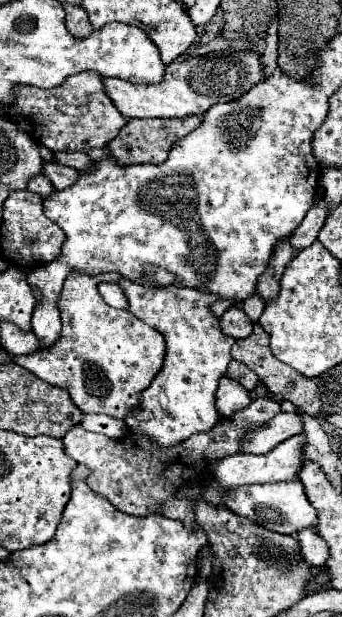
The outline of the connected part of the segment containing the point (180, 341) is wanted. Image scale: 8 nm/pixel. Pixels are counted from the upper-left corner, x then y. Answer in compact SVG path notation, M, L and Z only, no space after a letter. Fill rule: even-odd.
M120 278L118 286L128 300L126 310L144 324L156 328L166 340L164 366L152 384L138 396L140 404L124 418L126 426L148 434L162 446L172 446L184 442L196 432L210 430L218 420L214 398L218 382L226 374L232 360L230 348L236 342L234 338L222 334L218 318L210 314L214 294L202 294L198 290L176 286L146 290L146 286L138 286L126 278Z

